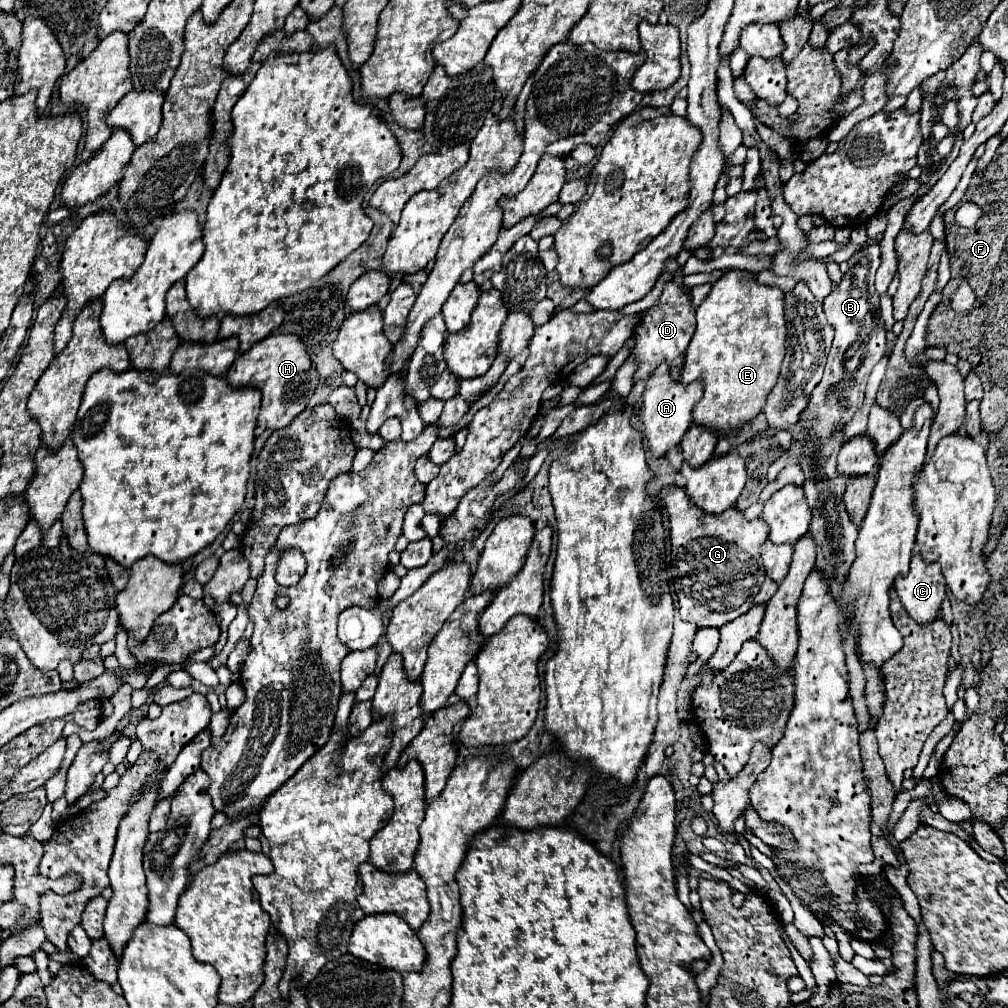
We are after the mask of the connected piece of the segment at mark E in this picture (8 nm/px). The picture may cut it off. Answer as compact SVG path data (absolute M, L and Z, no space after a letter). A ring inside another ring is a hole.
M725 270L723 276L711 286L709 296L697 308L697 330L687 348L685 366L681 372L681 382L691 384L693 380L703 380L705 394L693 408L693 418L697 424L725 432L739 424L753 420L765 406L767 394L773 384L777 384L779 368L785 356L785 316L783 316L785 292L777 286L763 286L755 280L753 272L745 270Z

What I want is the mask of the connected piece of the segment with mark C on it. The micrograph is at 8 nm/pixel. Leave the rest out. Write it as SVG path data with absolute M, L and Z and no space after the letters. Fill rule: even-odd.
M915 554L911 558L909 574L895 580L895 590L903 608L917 624L927 626L939 618L947 592L939 564L925 564L921 556Z

